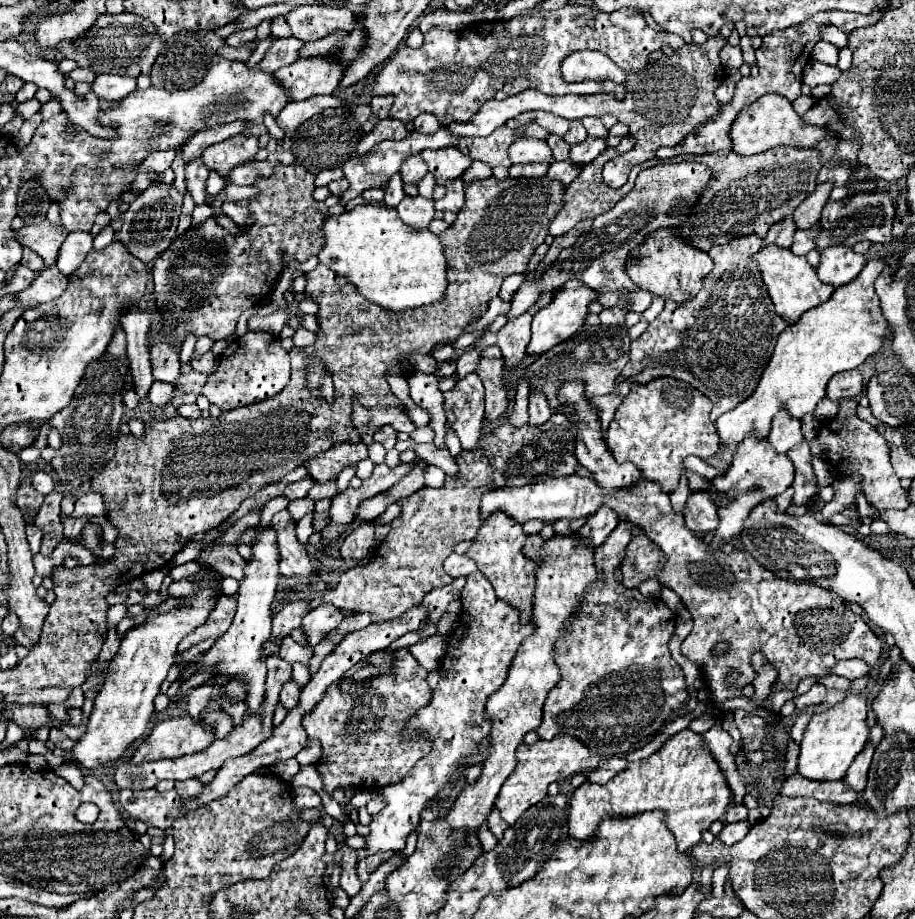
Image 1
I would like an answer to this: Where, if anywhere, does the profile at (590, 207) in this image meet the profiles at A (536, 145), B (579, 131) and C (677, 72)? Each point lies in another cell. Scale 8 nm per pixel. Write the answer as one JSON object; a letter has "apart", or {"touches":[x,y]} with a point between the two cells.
{"A":"apart","B":"apart","C":{"touches":[601,173]}}

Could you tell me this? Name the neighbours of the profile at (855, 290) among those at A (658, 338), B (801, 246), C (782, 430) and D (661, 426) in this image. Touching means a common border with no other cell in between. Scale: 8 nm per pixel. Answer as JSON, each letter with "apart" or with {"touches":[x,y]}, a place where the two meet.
{"A":{"touches":[758,379]},"B":"apart","C":{"touches":[777,415]},"D":{"touches":[719,441]}}

